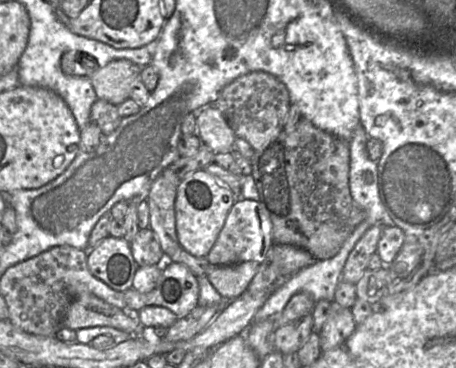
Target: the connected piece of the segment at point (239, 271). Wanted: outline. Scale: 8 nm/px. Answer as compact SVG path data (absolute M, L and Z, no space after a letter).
M244 262L232 266L211 266L207 278L226 301L242 296L259 271L260 264Z

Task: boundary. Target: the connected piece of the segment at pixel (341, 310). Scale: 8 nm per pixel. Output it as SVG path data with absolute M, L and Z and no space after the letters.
M333 301L328 319L319 333L321 351L329 351L341 345L353 334L356 326L351 309Z

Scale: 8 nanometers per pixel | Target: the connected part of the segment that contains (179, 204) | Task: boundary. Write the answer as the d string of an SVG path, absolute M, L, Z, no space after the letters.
M206 169L184 177L178 185L175 200L176 232L181 247L197 258L206 258L236 200L232 192L223 187Z

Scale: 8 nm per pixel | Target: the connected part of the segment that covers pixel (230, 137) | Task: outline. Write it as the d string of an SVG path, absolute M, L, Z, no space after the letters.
M213 105L200 109L196 115L197 135L203 145L214 154L225 153L232 148L236 136L224 115Z

